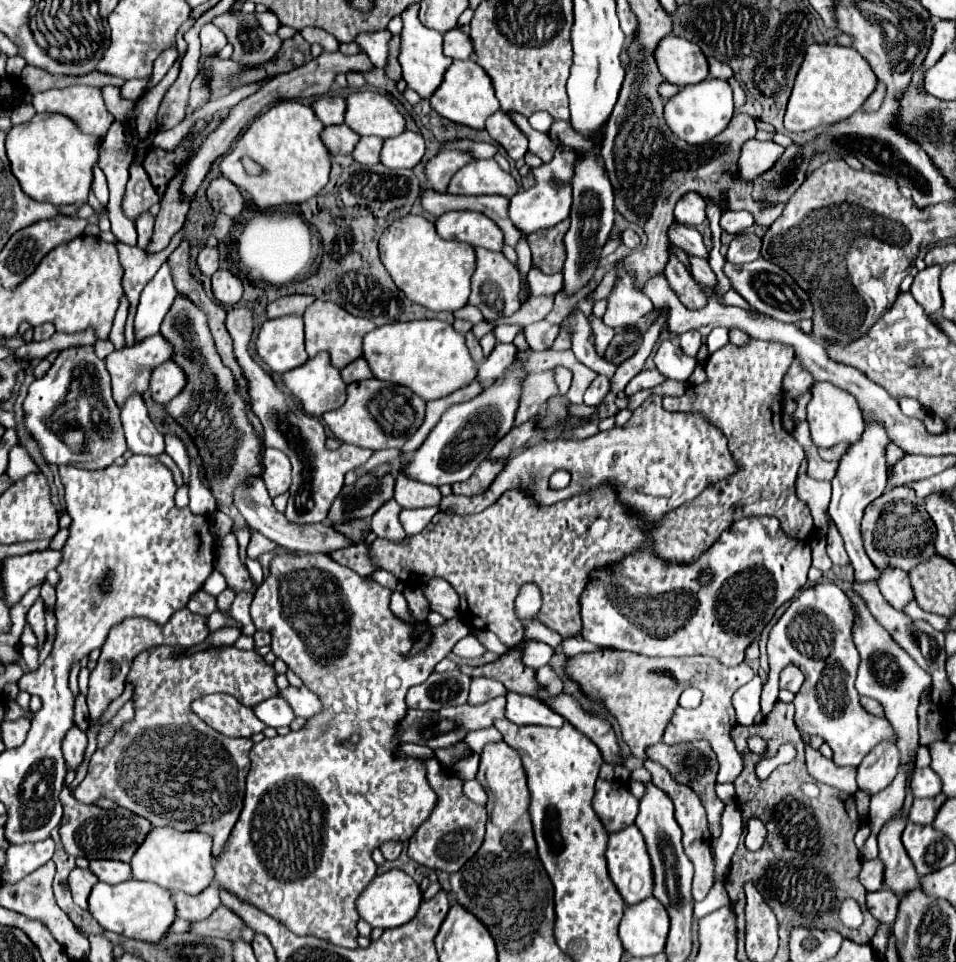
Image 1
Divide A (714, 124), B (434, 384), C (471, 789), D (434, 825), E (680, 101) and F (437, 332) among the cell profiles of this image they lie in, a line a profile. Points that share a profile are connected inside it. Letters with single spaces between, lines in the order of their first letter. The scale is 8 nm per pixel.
A E
B F
C
D

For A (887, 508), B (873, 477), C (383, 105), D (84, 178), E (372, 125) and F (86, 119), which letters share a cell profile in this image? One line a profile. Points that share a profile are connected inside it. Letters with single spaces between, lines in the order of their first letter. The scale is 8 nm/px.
A
B
C E
D
F

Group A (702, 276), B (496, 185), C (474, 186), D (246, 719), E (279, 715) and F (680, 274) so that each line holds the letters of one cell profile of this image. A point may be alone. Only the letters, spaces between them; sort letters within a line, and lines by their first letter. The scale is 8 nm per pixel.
A
B C
D
E
F

